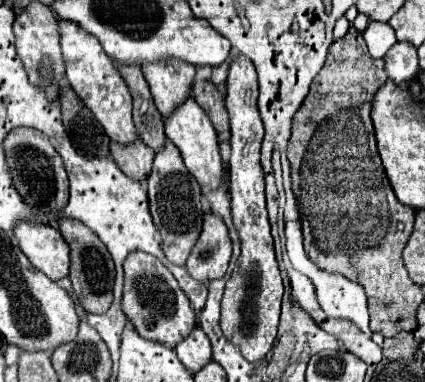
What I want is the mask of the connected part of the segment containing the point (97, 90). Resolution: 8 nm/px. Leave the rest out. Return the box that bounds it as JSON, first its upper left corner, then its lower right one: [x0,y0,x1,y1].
[60,20,138,144]

